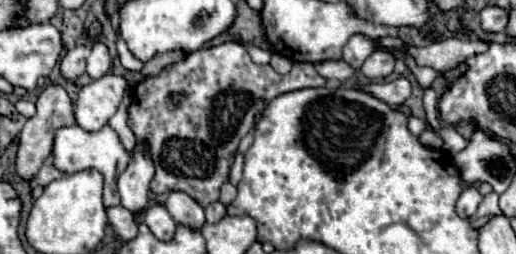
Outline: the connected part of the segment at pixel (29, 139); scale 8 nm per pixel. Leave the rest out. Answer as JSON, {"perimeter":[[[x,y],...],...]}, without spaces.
{"perimeter":[[[50,84],[46,86],[38,100],[36,100],[36,114],[32,118],[28,118],[28,122],[22,128],[20,134],[20,146],[18,146],[18,156],[16,156],[16,172],[24,178],[24,180],[32,180],[34,174],[40,170],[42,162],[46,160],[46,156],[52,150],[54,144],[54,132],[62,126],[70,126],[74,124],[74,104],[70,100],[70,96],[66,94],[66,90],[58,84]]]}

